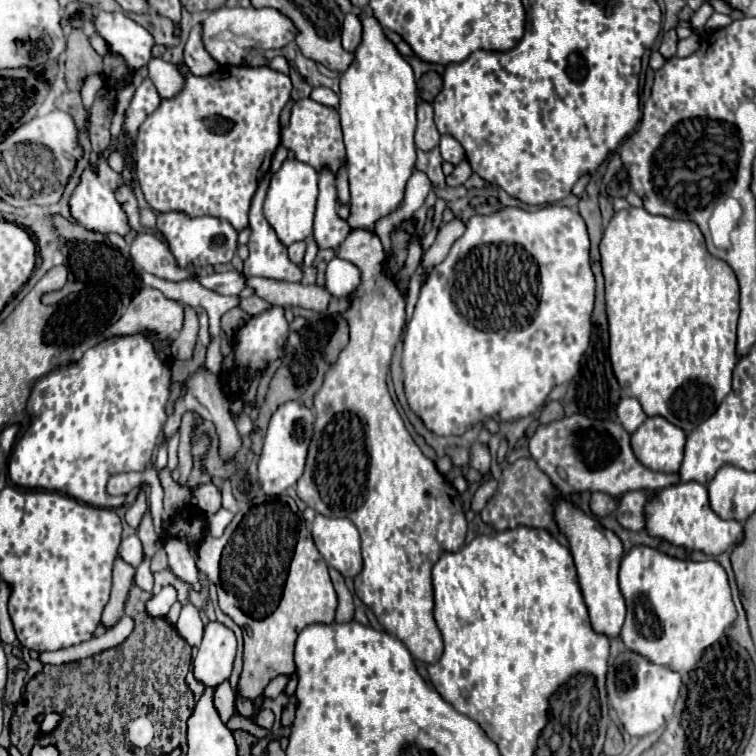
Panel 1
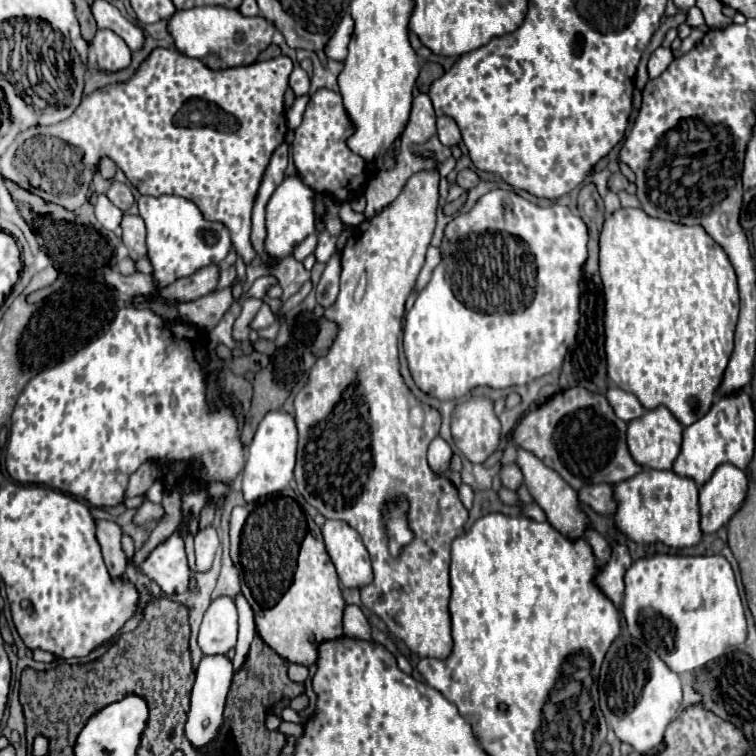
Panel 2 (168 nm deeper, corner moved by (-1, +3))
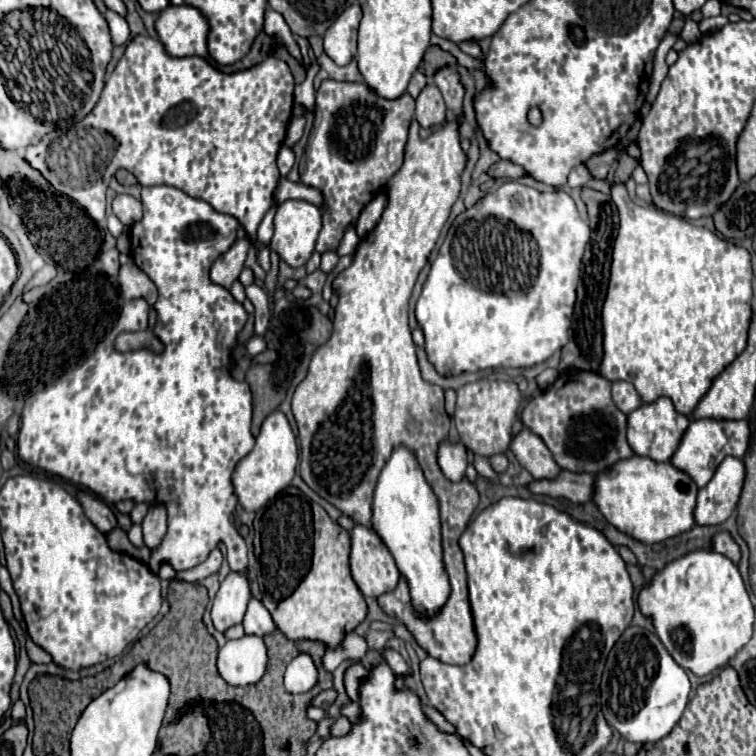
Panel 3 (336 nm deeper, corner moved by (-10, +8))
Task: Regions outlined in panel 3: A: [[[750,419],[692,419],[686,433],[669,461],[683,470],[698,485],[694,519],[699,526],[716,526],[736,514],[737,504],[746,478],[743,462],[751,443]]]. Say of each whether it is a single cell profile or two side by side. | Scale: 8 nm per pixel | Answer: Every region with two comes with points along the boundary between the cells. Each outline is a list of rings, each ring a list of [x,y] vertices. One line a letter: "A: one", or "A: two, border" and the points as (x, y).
A: two, border (742, 459), (728, 455), (715, 468), (707, 484), (699, 488)

